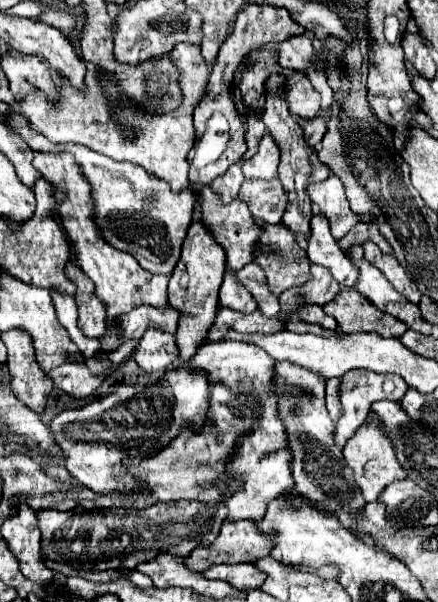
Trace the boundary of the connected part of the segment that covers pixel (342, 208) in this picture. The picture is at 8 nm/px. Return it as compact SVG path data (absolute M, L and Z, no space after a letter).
M329 176L323 182L311 184L307 188L307 194L315 208L329 220L335 240L341 240L357 222L369 222L367 216L357 216L355 212L351 212L343 184L337 176Z

